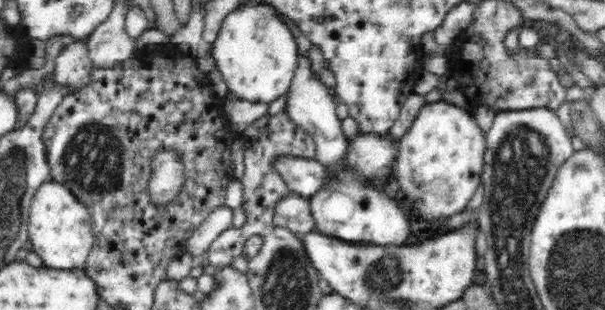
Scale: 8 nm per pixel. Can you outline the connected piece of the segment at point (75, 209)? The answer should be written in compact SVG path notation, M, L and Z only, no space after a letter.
M50 180L35 192L27 226L32 250L44 260L44 266L70 270L87 262L95 241L91 212L66 186Z

